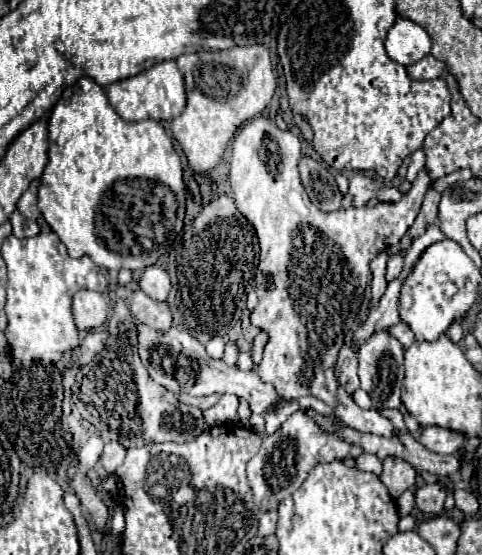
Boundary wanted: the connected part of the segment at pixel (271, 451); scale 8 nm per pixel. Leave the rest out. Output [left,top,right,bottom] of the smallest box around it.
[247,410,363,512]

